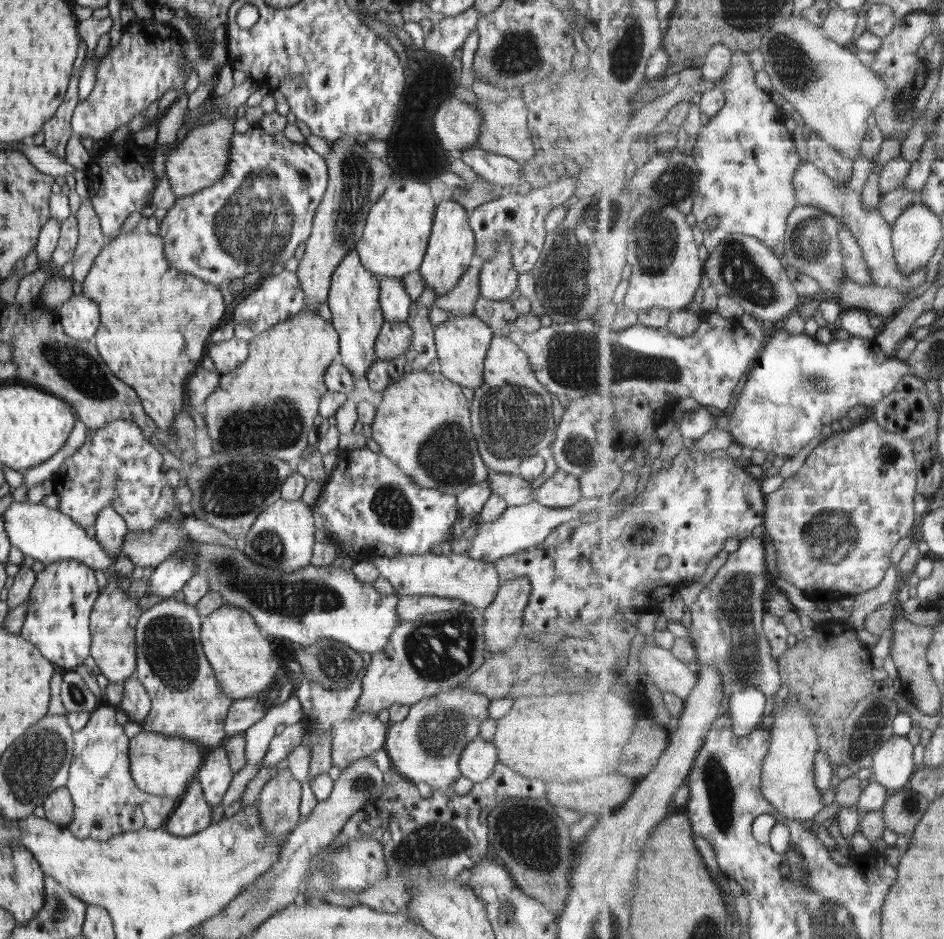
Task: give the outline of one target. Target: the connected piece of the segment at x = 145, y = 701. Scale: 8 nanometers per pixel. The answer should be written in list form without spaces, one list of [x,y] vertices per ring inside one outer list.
[[[135,674],[124,679],[123,682],[124,697],[118,708],[127,714],[129,721],[142,724],[151,709],[150,697]]]

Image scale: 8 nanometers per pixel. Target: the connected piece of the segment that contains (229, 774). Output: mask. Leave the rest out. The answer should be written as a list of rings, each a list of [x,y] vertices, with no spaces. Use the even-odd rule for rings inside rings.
[[[218,748],[202,762],[197,776],[202,792],[204,792],[204,798],[212,807],[223,800],[234,775],[224,748]]]

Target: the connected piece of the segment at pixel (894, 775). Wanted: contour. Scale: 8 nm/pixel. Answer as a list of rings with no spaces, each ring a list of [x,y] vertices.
[[[897,733],[876,753],[873,771],[878,782],[897,792],[912,784],[920,767],[916,762],[914,742]]]

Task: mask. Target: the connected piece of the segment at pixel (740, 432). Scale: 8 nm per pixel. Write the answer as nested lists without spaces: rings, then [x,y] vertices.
[[[786,329],[779,331],[774,330],[769,336],[766,348],[762,350],[762,354],[760,354],[760,358],[758,359],[758,362],[756,362],[756,366],[751,370],[751,374],[741,387],[737,408],[731,416],[730,432],[736,435],[737,442],[741,443],[743,446],[762,449],[766,452],[773,451],[776,452],[776,454],[793,457],[795,454],[798,454],[802,448],[806,448],[812,440],[813,442],[814,440],[822,442],[825,439],[825,436],[822,434],[824,425],[831,425],[832,422],[836,421],[840,422],[841,418],[844,418],[845,416],[848,417],[848,412],[850,412],[852,408],[856,408],[858,406],[875,408],[880,402],[883,402],[889,394],[892,394],[894,390],[897,390],[898,384],[900,384],[902,380],[905,379],[905,376],[908,376],[910,373],[912,373],[910,363],[898,358],[897,356],[888,355],[884,350],[884,347],[874,336],[850,336],[850,339],[848,338],[847,340],[833,338],[830,343],[824,344],[824,342],[820,342],[816,336],[812,336],[808,333],[792,334]]]

